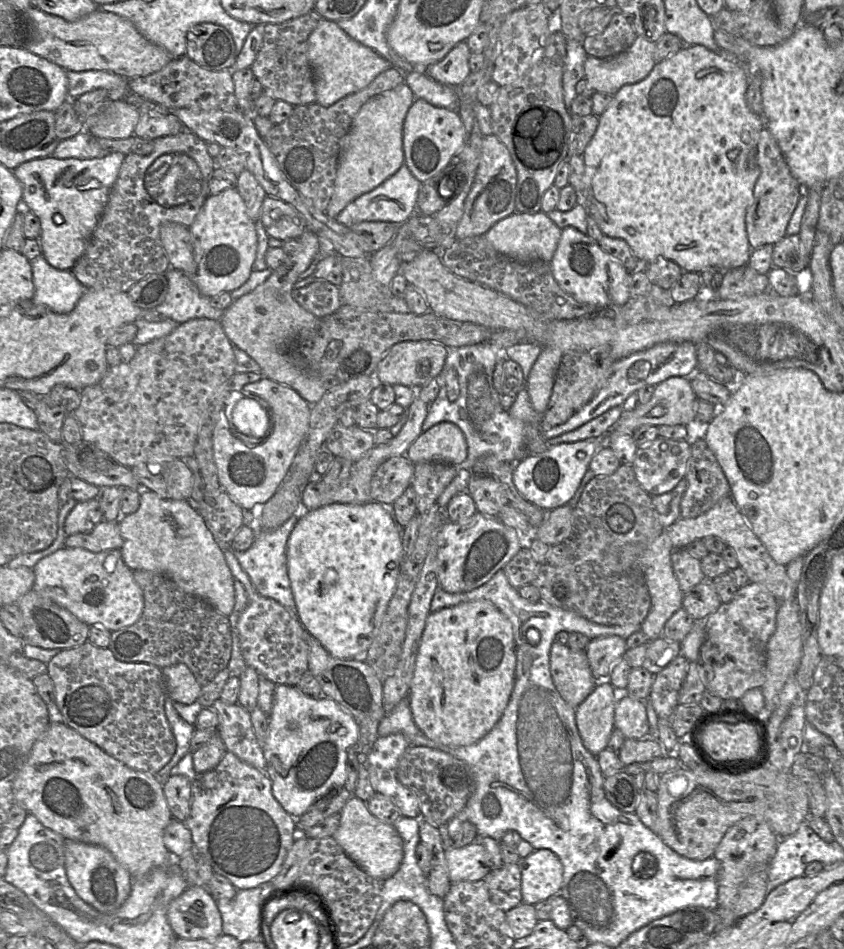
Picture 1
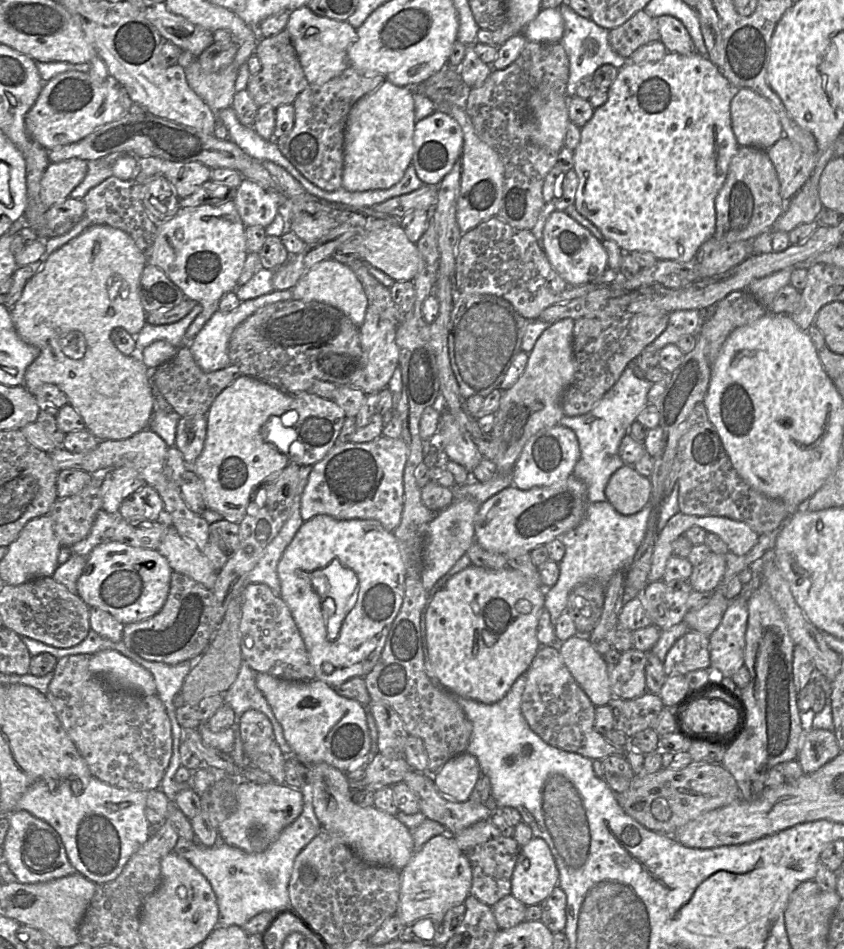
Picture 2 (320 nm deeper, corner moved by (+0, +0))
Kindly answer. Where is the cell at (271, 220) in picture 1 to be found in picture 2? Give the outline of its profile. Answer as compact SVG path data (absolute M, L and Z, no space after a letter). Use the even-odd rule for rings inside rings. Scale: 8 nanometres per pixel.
M242 178L233 198L235 207L247 226L267 227L278 213L278 201L255 182Z

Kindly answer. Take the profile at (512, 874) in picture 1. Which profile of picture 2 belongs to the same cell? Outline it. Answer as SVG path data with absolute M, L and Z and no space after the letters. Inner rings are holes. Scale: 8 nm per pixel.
M490 820L477 822L453 835L458 847L467 857L472 868L470 894L487 904L494 905L511 894L512 873L520 847L513 837L505 837Z

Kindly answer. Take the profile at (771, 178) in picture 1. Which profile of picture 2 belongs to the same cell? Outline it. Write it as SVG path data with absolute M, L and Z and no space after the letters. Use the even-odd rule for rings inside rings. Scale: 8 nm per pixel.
M787 137L780 138L765 150L771 159L780 183L780 195L789 201L812 175L819 154L807 154Z

